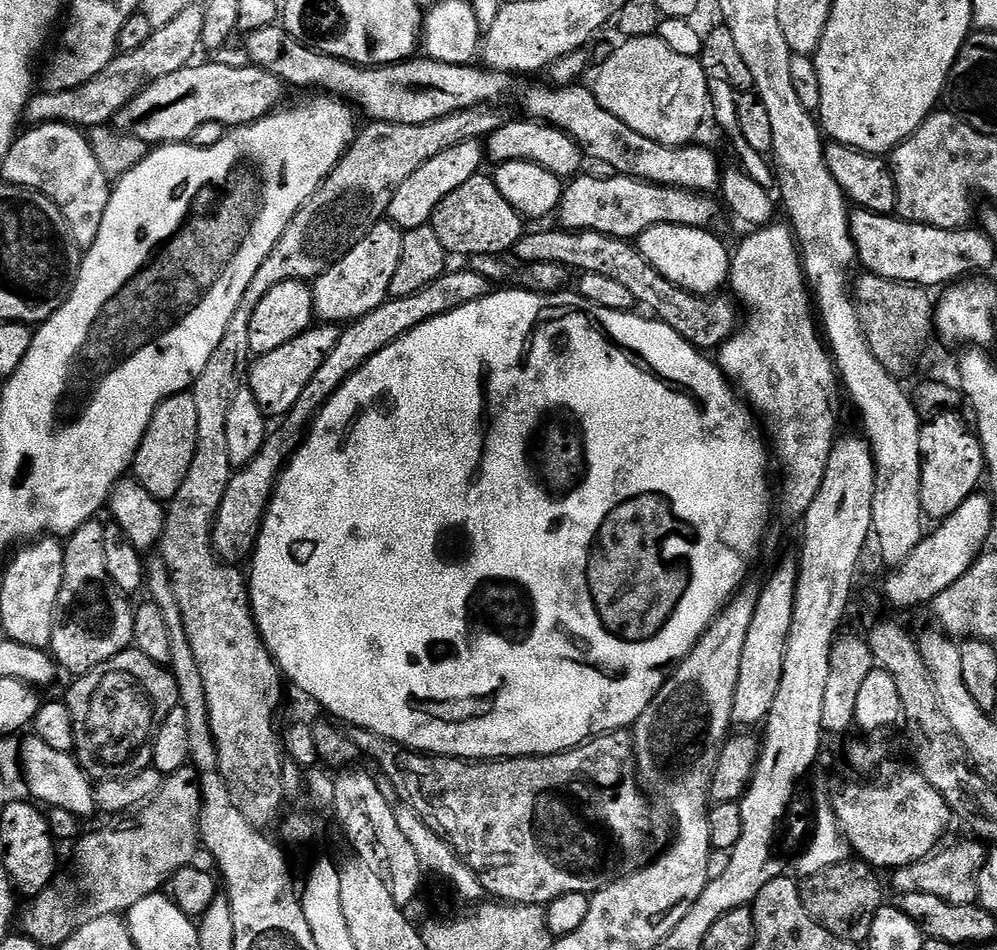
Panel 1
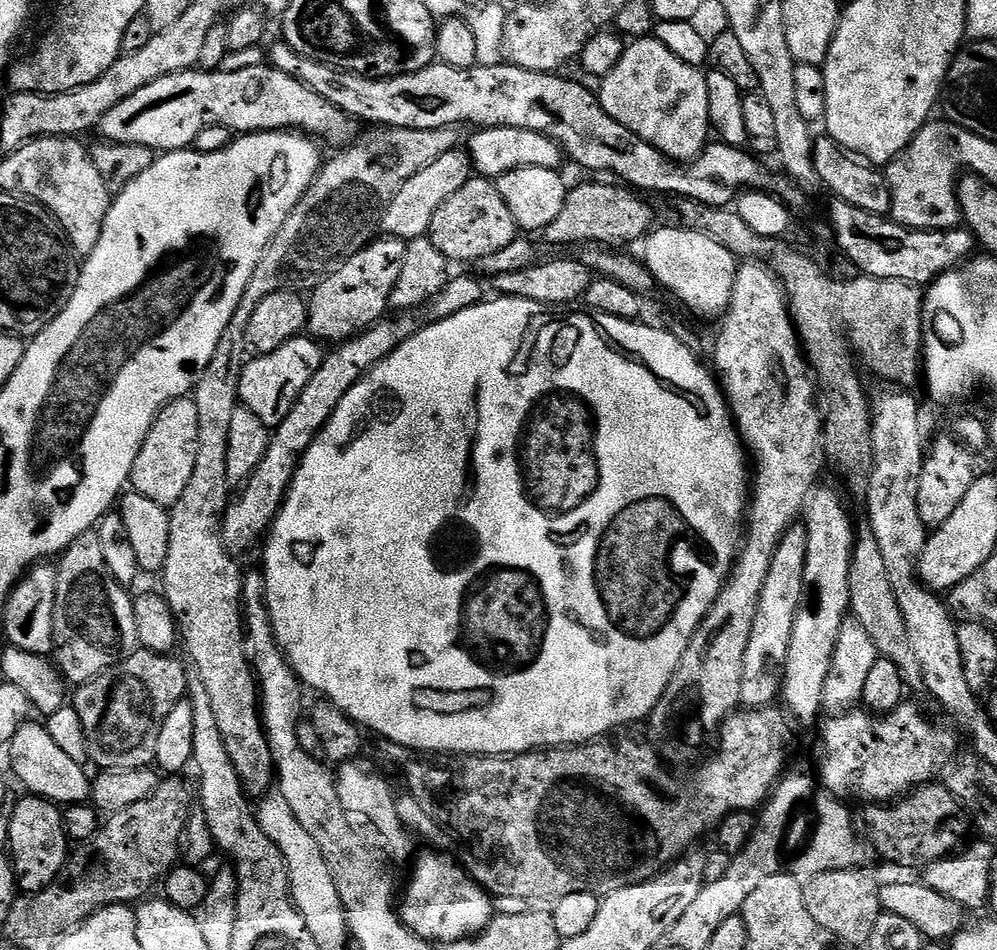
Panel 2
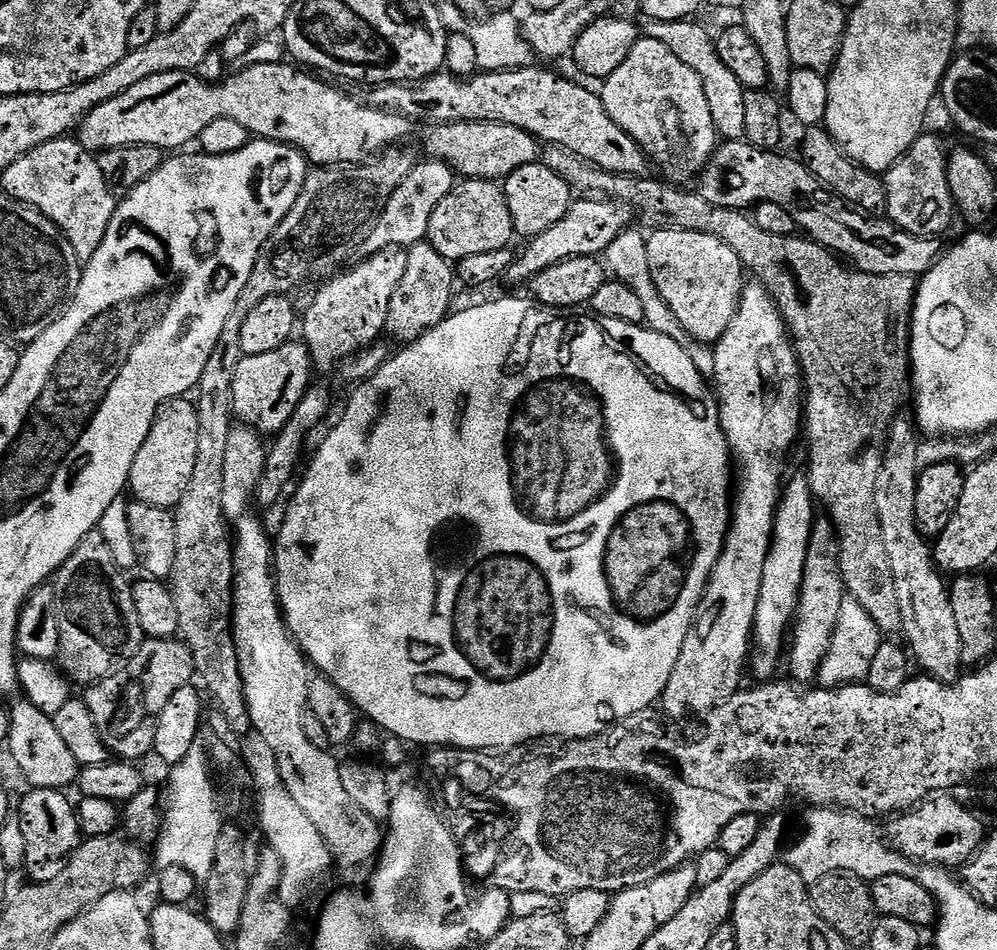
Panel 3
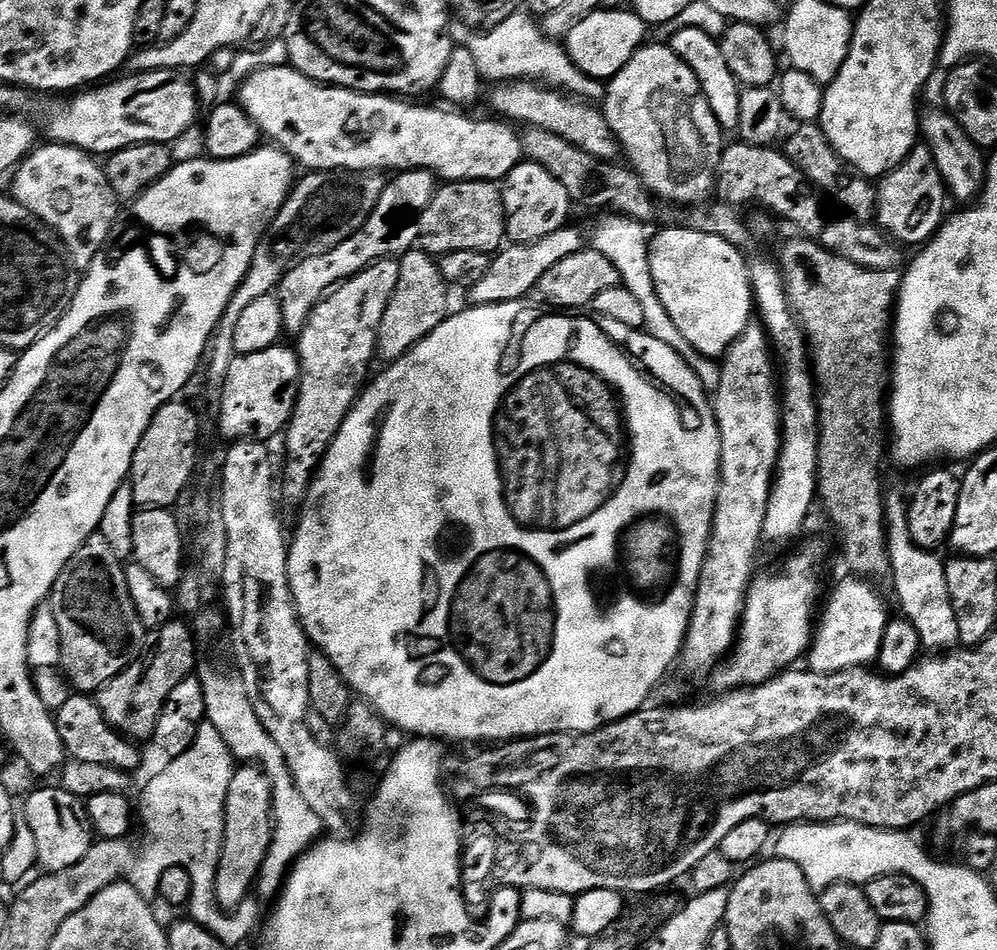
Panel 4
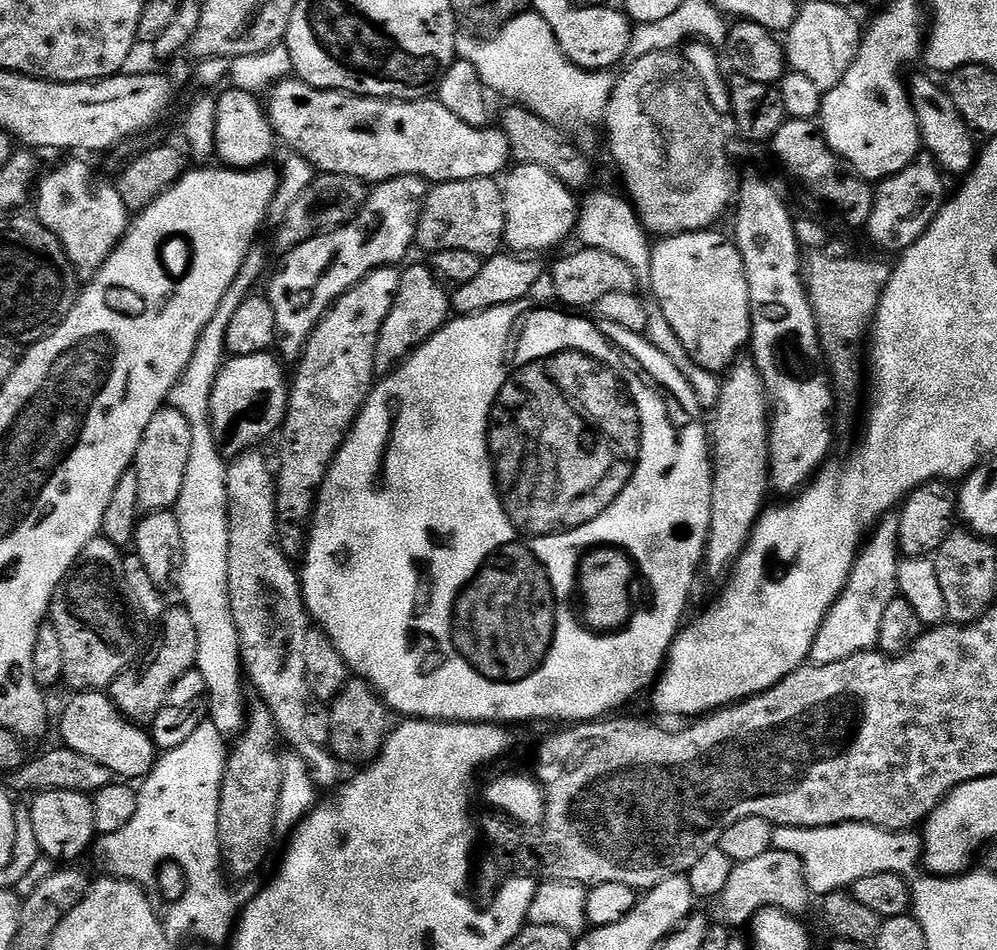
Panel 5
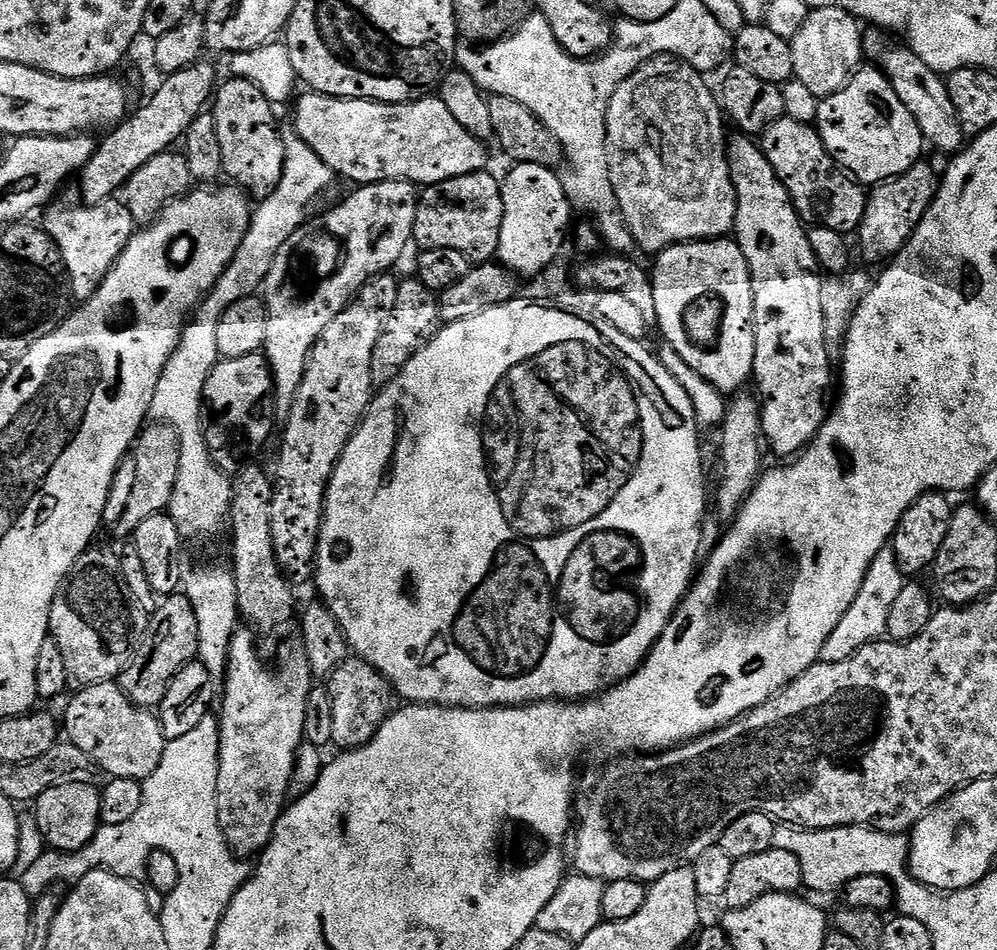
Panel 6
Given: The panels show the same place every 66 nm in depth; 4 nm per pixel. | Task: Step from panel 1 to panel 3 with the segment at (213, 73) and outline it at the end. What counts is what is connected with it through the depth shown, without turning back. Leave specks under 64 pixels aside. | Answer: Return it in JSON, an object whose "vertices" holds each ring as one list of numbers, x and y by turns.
{"vertices":[[289,63,250,65,229,75,218,84,202,82,202,78,198,78,195,71,154,74,154,78,138,82,138,86,130,86,130,90,118,94,118,98,110,98,110,102,94,106,94,110,86,114,78,129,80,145,93,154,131,144,180,150,183,149,180,148,183,144,188,144,191,140,192,143,199,141,202,130,206,130,210,122,218,118,234,118,234,122,242,122,242,126,246,126,246,130,253,137,277,140,280,144,299,148,313,165,343,166,359,164,383,152,385,148,399,145,411,134,414,124,407,117,400,116,397,112,384,112,381,108,373,108,367,102,359,104,354,97,347,96,320,80,314,80,310,77,313,75,299,67,290,68,287,64]]}

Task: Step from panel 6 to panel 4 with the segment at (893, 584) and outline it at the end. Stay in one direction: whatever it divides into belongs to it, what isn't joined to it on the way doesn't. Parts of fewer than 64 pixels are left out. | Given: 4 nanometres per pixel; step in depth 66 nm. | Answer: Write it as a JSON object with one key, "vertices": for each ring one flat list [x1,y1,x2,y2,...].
{"vertices":[[846,576,834,588,822,618,818,620,806,654,807,667,816,673,840,673,842,670,867,667,879,659,882,634,890,616,879,594,867,579]]}

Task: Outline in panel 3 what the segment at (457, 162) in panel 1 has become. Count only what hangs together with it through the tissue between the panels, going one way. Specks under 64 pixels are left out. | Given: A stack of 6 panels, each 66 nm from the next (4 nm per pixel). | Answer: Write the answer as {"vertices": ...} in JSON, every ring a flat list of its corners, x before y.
{"vertices":[[421,159,402,182,402,186,394,190,390,202,386,202,382,214,376,219,375,226,369,230,362,245,363,255,370,257,387,248,409,249,413,244,421,243,428,234,430,214,438,210,438,202,442,202,442,198,446,198,446,194,450,194,457,183,457,173,453,172,445,160]]}

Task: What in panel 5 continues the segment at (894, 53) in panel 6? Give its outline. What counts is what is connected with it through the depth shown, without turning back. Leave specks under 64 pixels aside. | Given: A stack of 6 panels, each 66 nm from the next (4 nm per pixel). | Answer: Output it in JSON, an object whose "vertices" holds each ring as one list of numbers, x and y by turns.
{"vertices":[[931,75,928,76,916,76,910,80,912,109,920,124,920,143,926,149,927,155,939,164,941,173,947,174,949,177,952,175,963,178,976,165,977,137,962,118,962,114,958,114,958,106,954,106,947,91,941,85,939,88,931,80,931,78,933,79]]}

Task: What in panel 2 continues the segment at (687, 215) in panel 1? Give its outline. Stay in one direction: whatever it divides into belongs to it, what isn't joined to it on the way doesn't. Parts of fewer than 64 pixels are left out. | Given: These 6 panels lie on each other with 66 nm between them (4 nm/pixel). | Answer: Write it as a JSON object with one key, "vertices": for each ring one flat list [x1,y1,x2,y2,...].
{"vertices":[[592,178,589,184,569,187,568,197,554,222,544,229,542,236,552,244,606,244,609,246,628,246,643,241,653,231,652,208,639,191,619,183,599,184]]}

